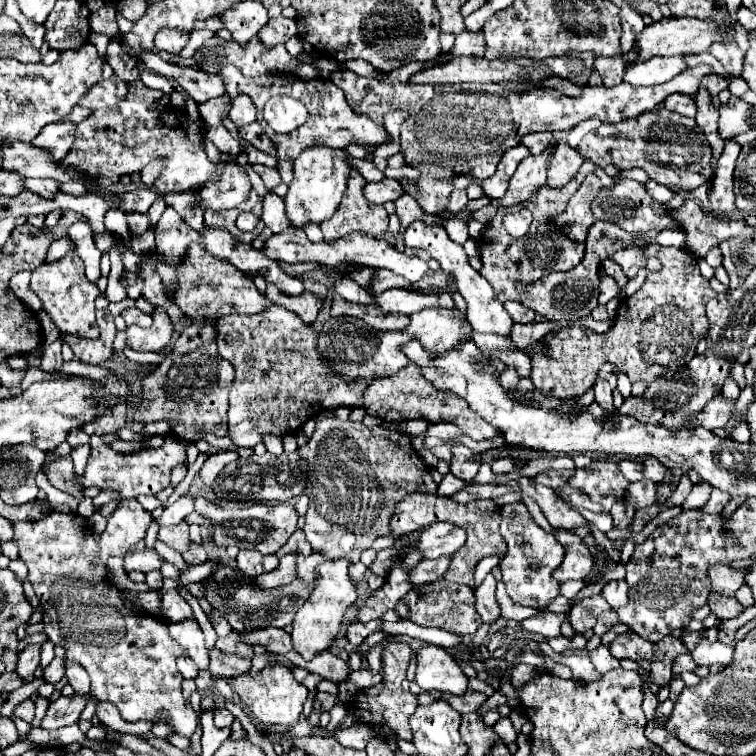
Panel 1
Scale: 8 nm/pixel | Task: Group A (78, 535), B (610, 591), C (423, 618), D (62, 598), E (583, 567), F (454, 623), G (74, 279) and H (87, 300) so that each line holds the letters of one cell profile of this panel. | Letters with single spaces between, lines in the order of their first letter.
A D
B
C F
E
G H

